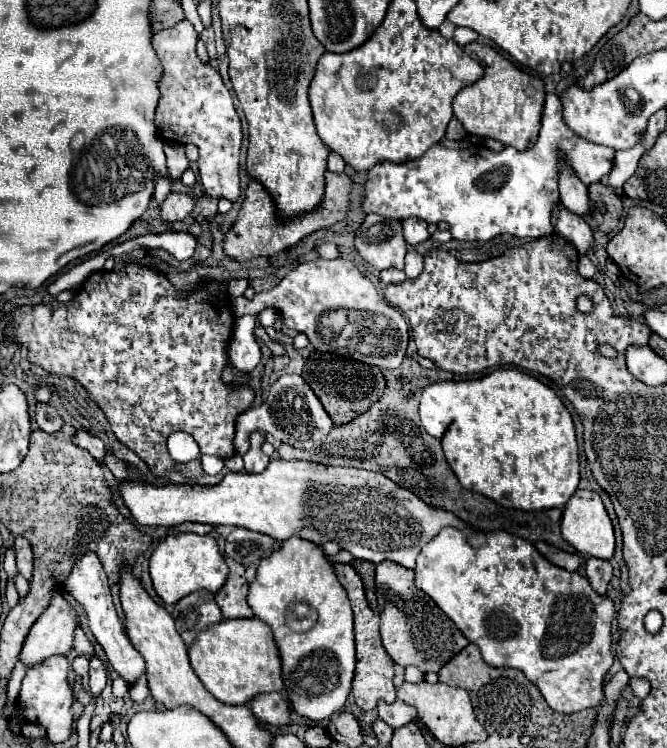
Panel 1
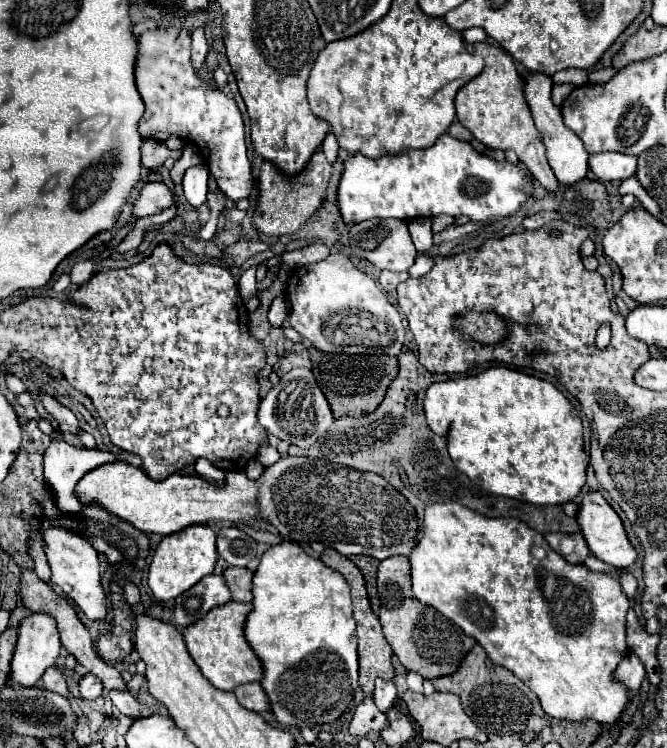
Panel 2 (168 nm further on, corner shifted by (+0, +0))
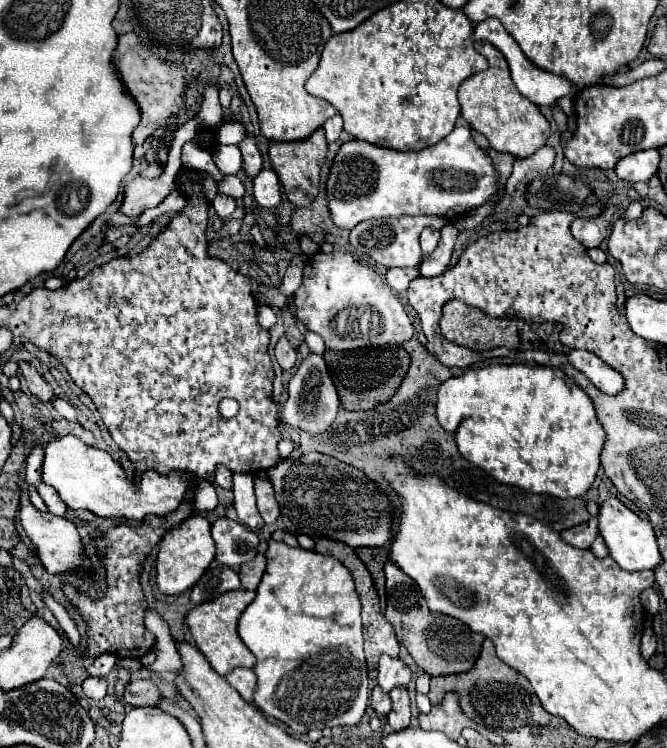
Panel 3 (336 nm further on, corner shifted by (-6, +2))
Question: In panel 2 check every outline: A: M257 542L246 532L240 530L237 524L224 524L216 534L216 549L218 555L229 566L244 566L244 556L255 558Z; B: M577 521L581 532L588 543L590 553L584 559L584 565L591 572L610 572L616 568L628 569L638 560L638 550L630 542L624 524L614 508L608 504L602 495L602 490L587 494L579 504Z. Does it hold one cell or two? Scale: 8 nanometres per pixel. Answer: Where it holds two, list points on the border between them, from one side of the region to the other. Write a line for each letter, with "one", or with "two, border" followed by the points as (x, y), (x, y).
A: one
B: two, border (590, 553), (593, 553), (613, 568)

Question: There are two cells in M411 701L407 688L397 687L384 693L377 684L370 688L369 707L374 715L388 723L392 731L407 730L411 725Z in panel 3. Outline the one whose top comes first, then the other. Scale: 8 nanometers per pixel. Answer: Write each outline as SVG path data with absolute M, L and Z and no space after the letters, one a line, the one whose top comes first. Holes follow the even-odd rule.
M377 684L370 688L369 707L374 715L382 720L386 719L391 711L391 698L389 693L384 693Z
M397 687L389 693L391 698L391 711L386 716L386 721L392 731L400 732L407 730L411 725L411 701L407 688Z

